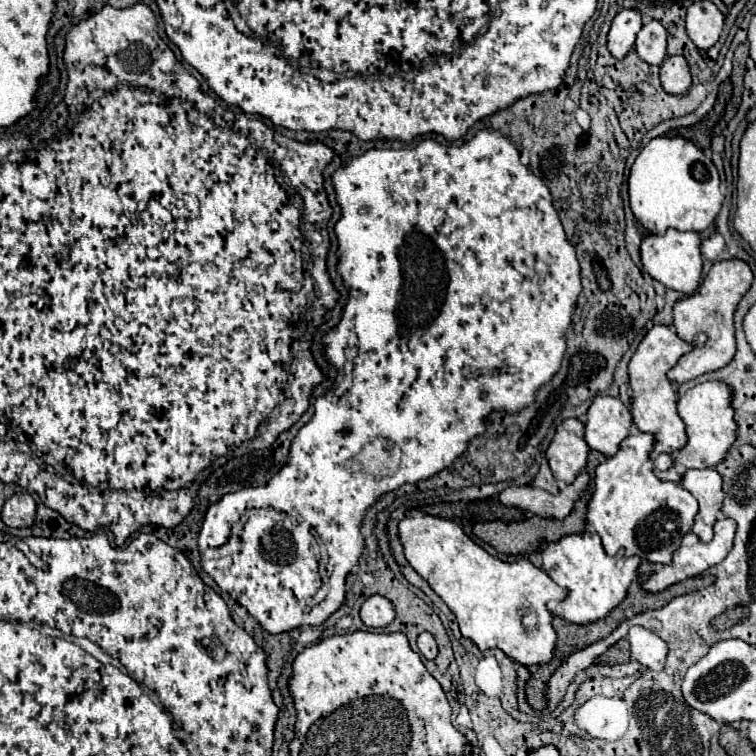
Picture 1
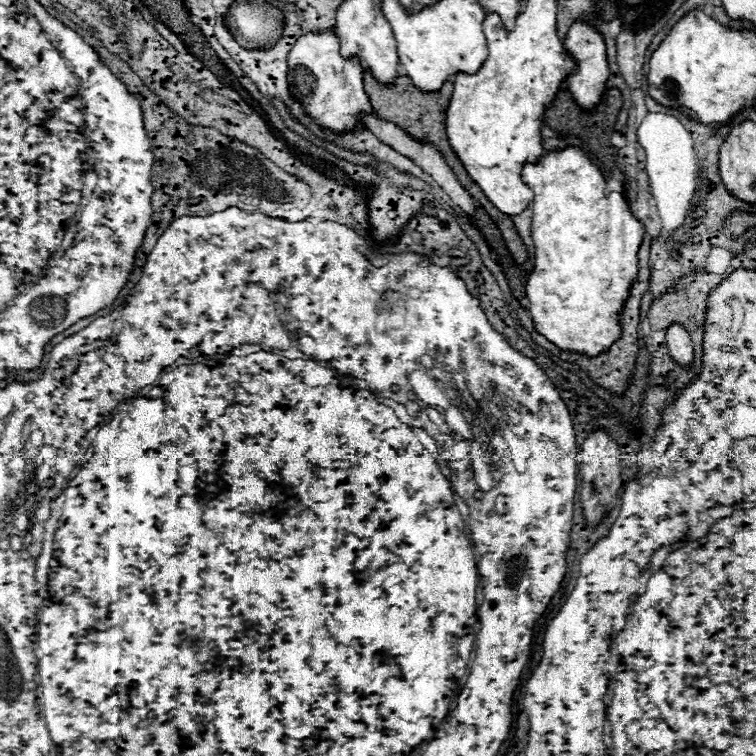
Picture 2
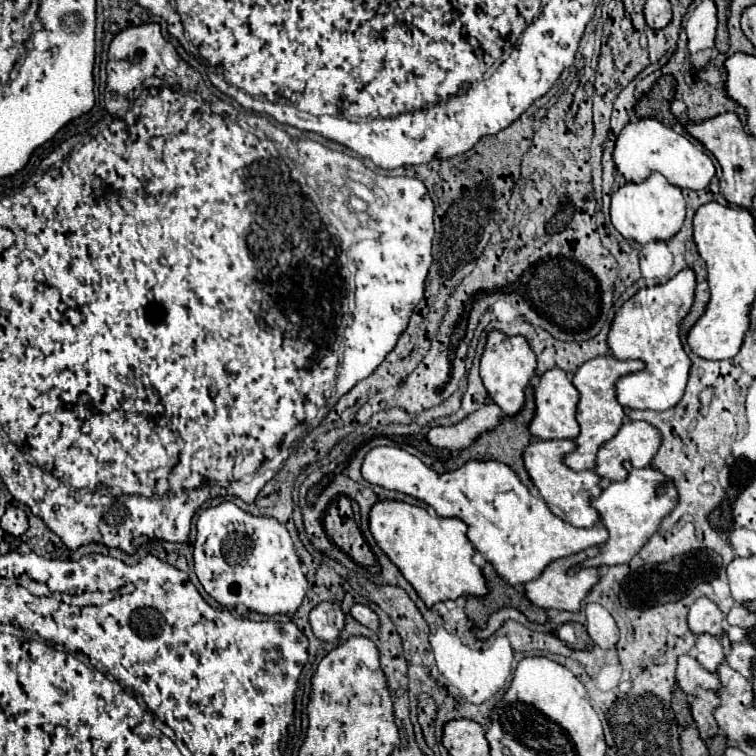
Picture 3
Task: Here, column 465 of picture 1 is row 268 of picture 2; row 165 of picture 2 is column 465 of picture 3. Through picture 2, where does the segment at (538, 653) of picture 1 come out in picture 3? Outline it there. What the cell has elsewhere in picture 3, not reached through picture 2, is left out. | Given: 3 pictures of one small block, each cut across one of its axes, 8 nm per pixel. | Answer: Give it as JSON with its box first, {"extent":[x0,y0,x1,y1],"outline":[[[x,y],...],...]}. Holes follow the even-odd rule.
{"extent":[370,500,486,606],"outline":[[[398,500],[376,502],[370,510],[370,532],[382,552],[410,580],[418,596],[432,606],[442,600],[456,600],[464,594],[484,596],[486,582],[478,566],[472,562],[474,546],[466,538],[466,524],[458,518],[440,518],[422,506]]]}

